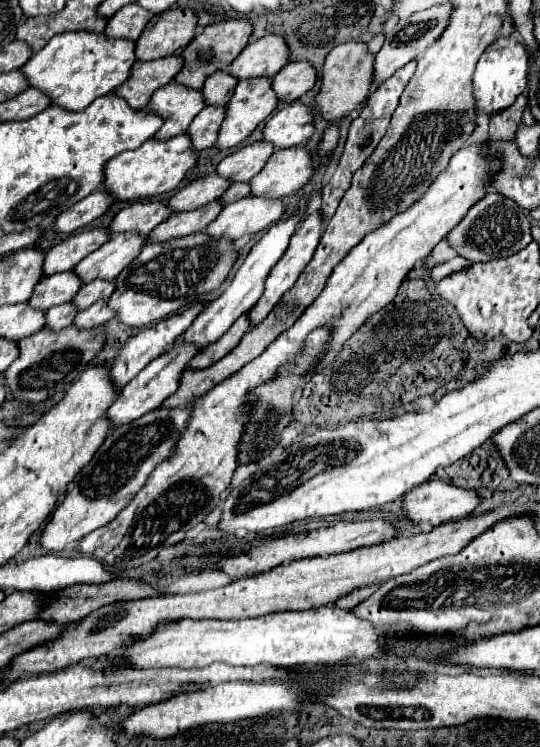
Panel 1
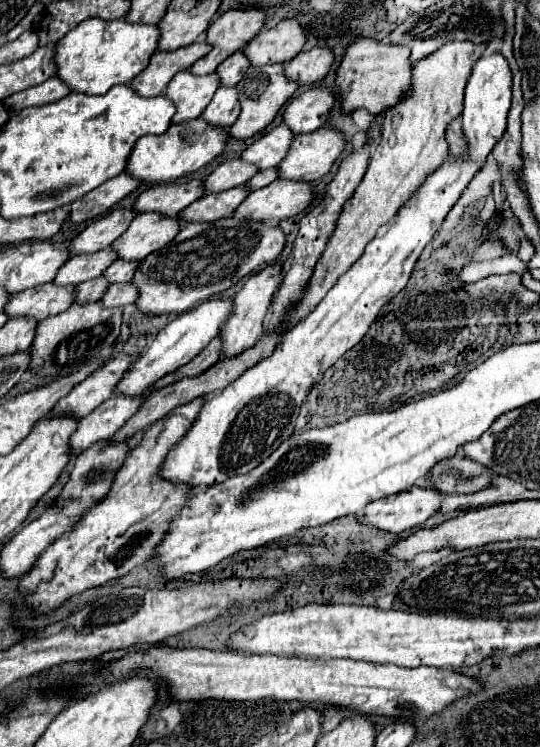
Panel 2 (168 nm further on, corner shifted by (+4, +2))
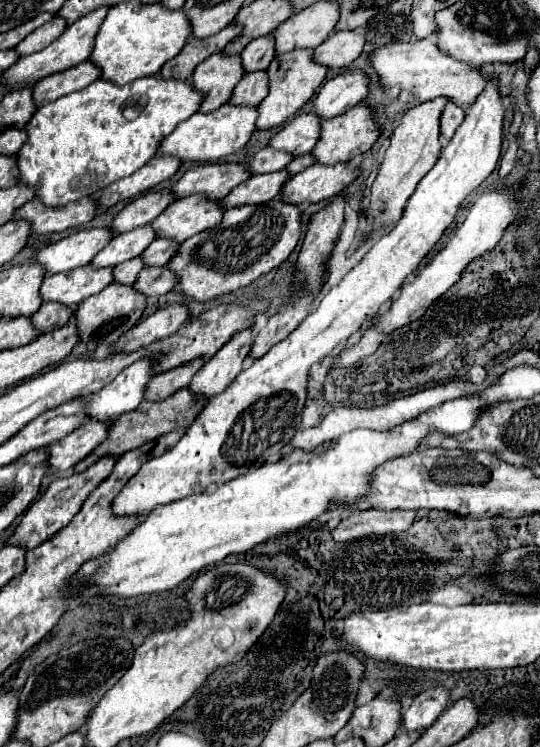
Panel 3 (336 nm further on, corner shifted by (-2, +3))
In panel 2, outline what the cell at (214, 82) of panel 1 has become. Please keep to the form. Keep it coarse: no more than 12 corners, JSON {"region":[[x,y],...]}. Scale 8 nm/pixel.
{"region":[[242,51],[216,67],[220,85],[236,87],[250,63]]}

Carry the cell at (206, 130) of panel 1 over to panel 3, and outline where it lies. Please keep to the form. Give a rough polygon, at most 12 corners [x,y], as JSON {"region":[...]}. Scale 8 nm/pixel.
{"region":[[266,70],[248,72],[230,98],[258,106],[268,94]]}

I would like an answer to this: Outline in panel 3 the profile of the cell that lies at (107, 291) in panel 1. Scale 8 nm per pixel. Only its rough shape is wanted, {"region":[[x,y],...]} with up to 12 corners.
{"region":[[170,238],[146,248],[146,266],[166,266],[180,250]]}

